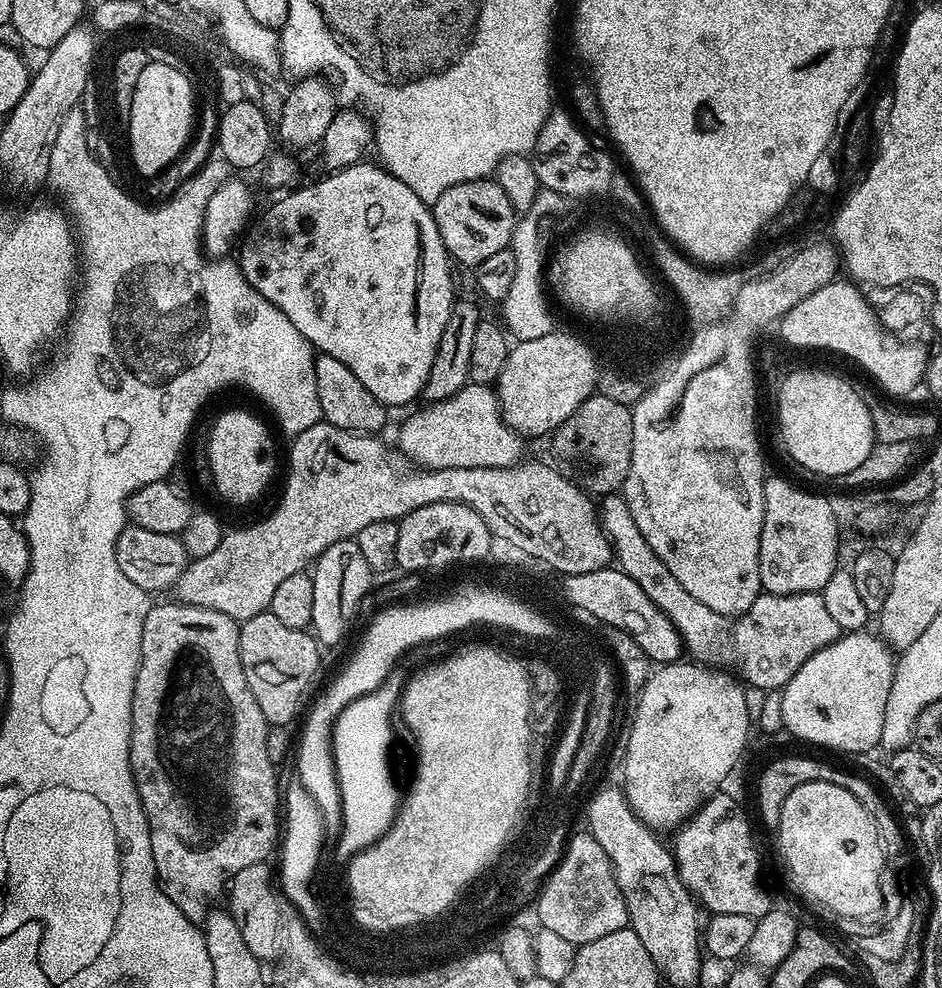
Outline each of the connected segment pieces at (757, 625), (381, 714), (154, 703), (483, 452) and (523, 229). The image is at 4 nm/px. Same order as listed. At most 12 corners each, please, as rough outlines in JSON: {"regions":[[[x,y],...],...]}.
{"regions":[[[623,495],[598,515],[620,571],[695,663],[783,690],[840,639],[818,592],[702,606]],[[393,670],[336,720],[340,796],[368,800],[368,837],[398,811],[388,765],[392,707],[406,676]],[[149,607],[128,761],[200,922],[282,828],[240,624]],[[486,384],[400,428],[413,465],[509,468],[525,441]],[[536,212],[515,221],[503,327],[517,341],[553,331]]]}

